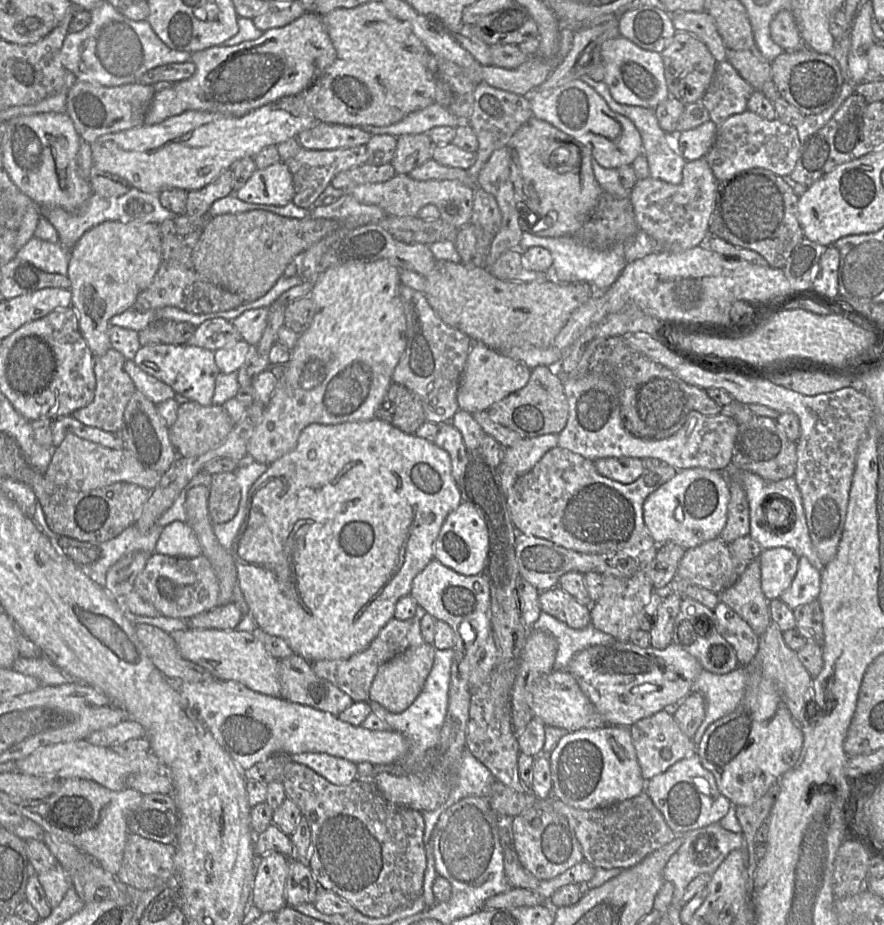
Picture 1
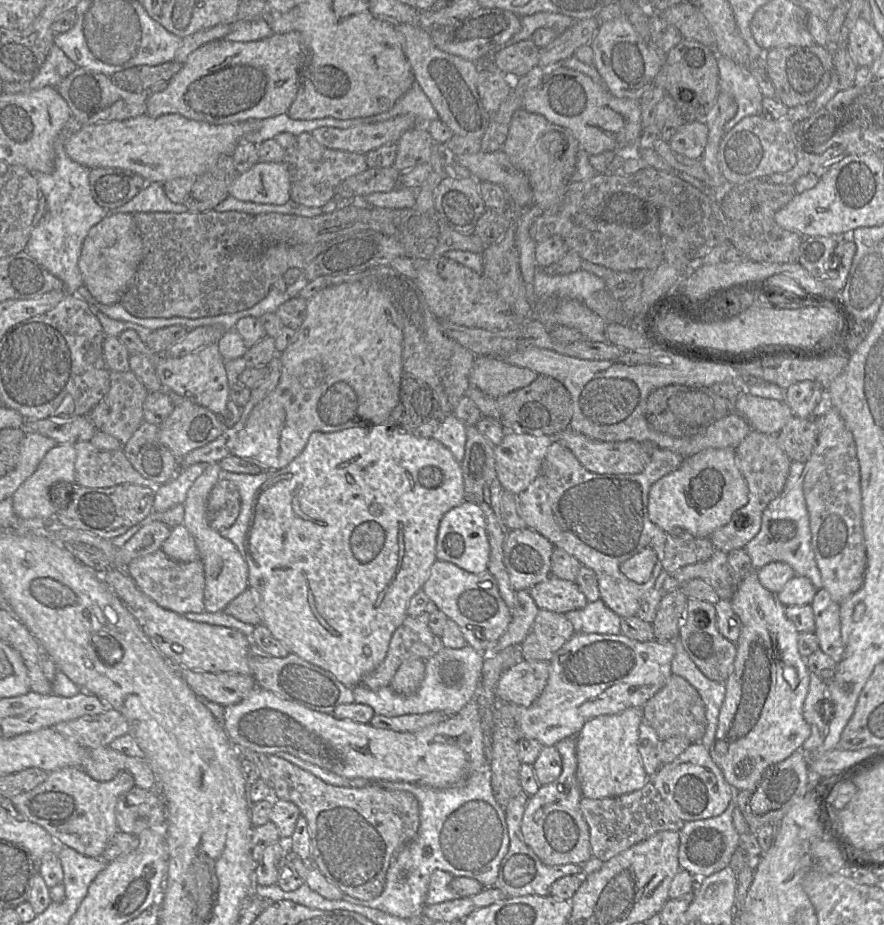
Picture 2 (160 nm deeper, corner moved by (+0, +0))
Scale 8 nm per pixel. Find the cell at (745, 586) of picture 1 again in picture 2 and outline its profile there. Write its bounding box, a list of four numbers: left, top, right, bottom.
[709,569,811,790]

